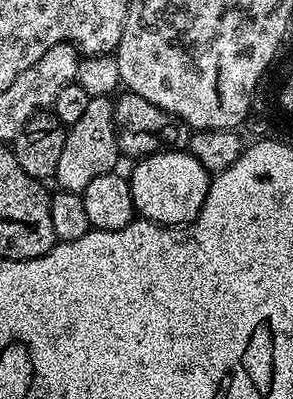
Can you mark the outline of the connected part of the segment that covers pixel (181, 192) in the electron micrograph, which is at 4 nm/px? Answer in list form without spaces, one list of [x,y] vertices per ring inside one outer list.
[[[166,148],[158,154],[148,154],[145,158],[136,159],[134,166],[137,167],[127,174],[131,200],[134,211],[144,221],[156,222],[158,226],[183,226],[197,217],[207,200],[211,175],[205,171],[203,164],[199,164],[199,160],[195,160],[195,156],[191,156],[181,148]]]

